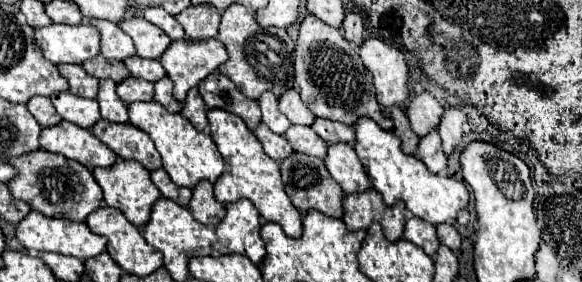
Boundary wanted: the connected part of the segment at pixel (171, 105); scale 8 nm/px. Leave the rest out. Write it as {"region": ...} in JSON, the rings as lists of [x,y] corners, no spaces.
{"region":[[[162,78],[156,82],[156,102],[160,102],[168,112],[180,112],[182,104],[172,96],[172,80],[170,78]]]}

